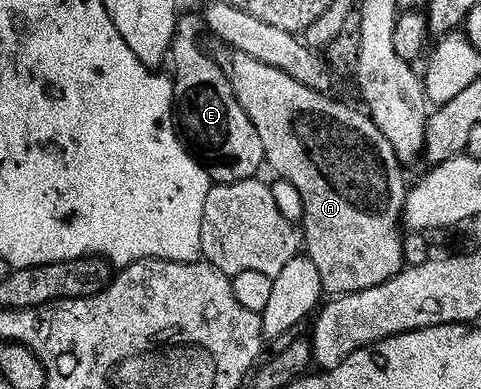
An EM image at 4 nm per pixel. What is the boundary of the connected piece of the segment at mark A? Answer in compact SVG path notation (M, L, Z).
M227 48L220 49L220 51L220 54L217 54L220 63L227 64L231 58L231 66L226 67L227 76L231 79L231 87L241 104L241 108L245 108L249 120L253 120L253 128L257 128L257 136L261 136L261 144L265 144L266 165L272 166L279 173L278 177L282 181L293 184L293 188L297 188L297 192L301 192L301 200L305 200L301 238L305 243L306 257L311 258L313 264L317 264L317 272L321 272L321 284L324 291L331 296L356 294L357 292L365 292L369 288L377 288L397 277L405 269L403 260L403 241L405 238L402 233L399 235L399 230L401 231L403 209L407 203L409 182L403 179L405 166L393 152L393 144L389 144L389 140L385 140L385 136L379 131L377 124L362 109L359 109L360 111L354 110L353 107L346 106L343 102L334 102L333 99L327 98L331 96L326 93L313 88L305 88L305 84L293 80L293 76L285 76L285 72L281 72L277 68L269 68L269 64L261 64L261 60L253 60L244 54L232 53Z

